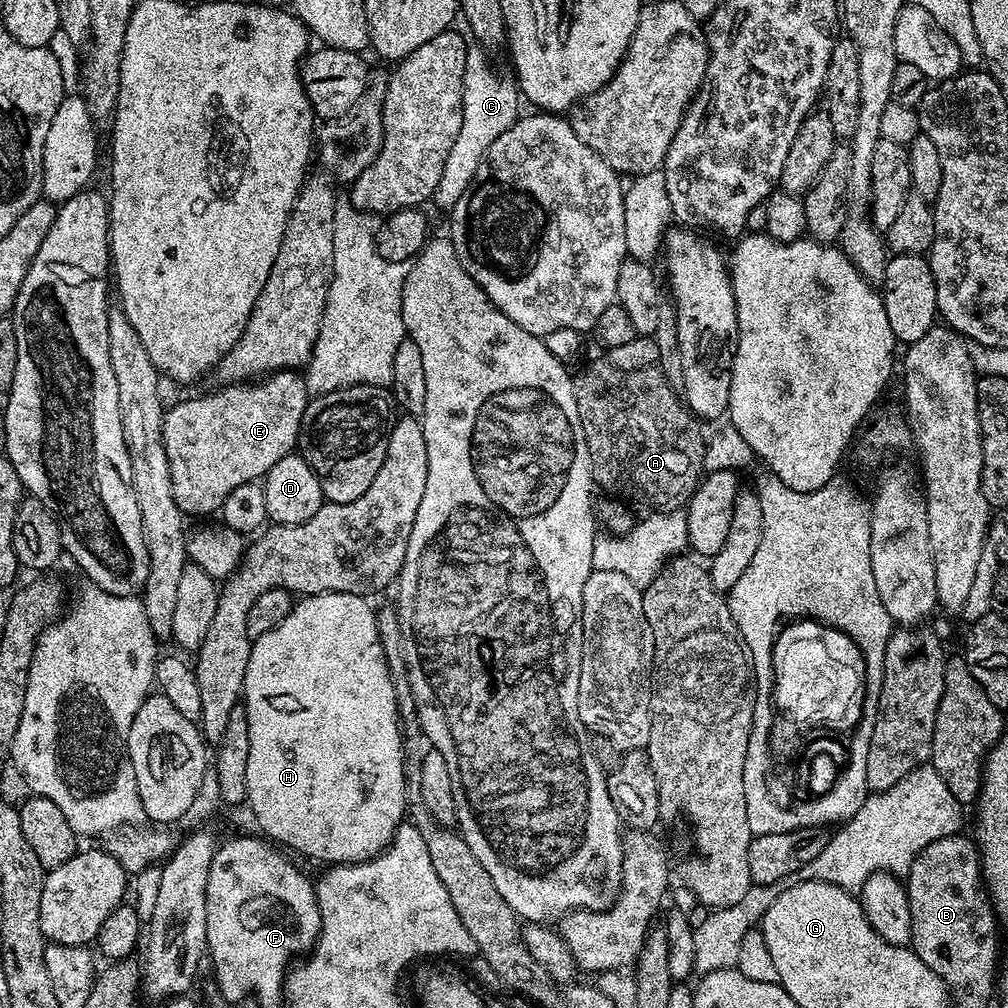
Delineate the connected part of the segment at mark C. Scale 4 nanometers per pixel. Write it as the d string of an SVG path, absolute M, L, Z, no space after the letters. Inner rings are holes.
M469 43L466 54L466 74L464 75L464 93L462 94L462 130L458 130L458 139L450 146L450 154L446 158L446 170L442 170L442 178L438 181L438 190L434 204L444 210L450 210L466 194L476 171L490 146L494 146L497 138L502 138L506 130L516 123L521 115L522 97L515 79L499 76L488 61L489 53L479 44Z

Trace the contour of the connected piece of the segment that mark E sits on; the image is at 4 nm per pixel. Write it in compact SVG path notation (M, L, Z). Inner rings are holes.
M296 370L274 372L255 382L229 384L218 390L209 396L178 401L165 411L162 422L162 442L166 446L166 458L170 458L174 502L178 502L181 512L189 517L219 513L226 498L230 498L238 486L257 483L274 462L282 462L282 458L293 455L300 438L302 414L310 399L304 377Z

